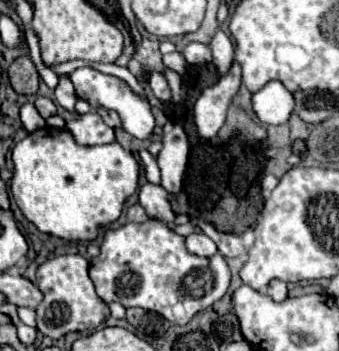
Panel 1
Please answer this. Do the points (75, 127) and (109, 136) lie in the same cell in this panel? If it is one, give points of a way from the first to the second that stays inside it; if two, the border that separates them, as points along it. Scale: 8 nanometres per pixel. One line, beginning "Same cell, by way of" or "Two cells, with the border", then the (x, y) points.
Same cell, by way of (88, 128), (96, 139)

